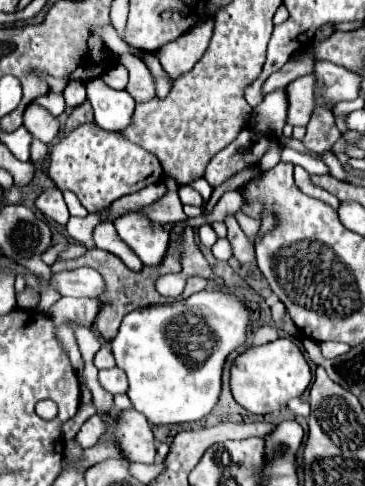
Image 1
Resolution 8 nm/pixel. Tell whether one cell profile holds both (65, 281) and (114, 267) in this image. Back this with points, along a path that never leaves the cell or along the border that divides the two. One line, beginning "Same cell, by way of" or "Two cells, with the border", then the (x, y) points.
Two cells, with the border (53, 273), (72, 271), (79, 267), (90, 267), (97, 270), (102, 275), (105, 288), (102, 295), (96, 298)

